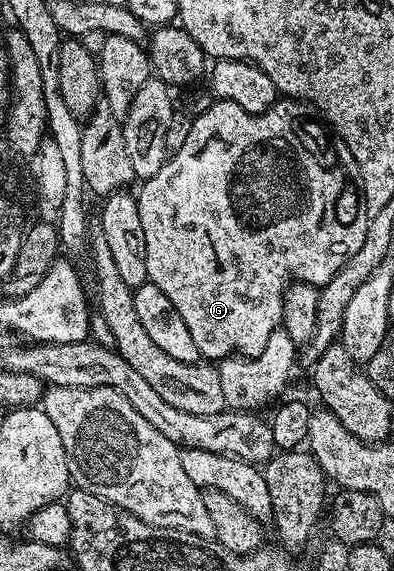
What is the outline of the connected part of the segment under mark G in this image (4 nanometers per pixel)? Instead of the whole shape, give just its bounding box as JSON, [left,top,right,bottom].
[136,97,368,361]

